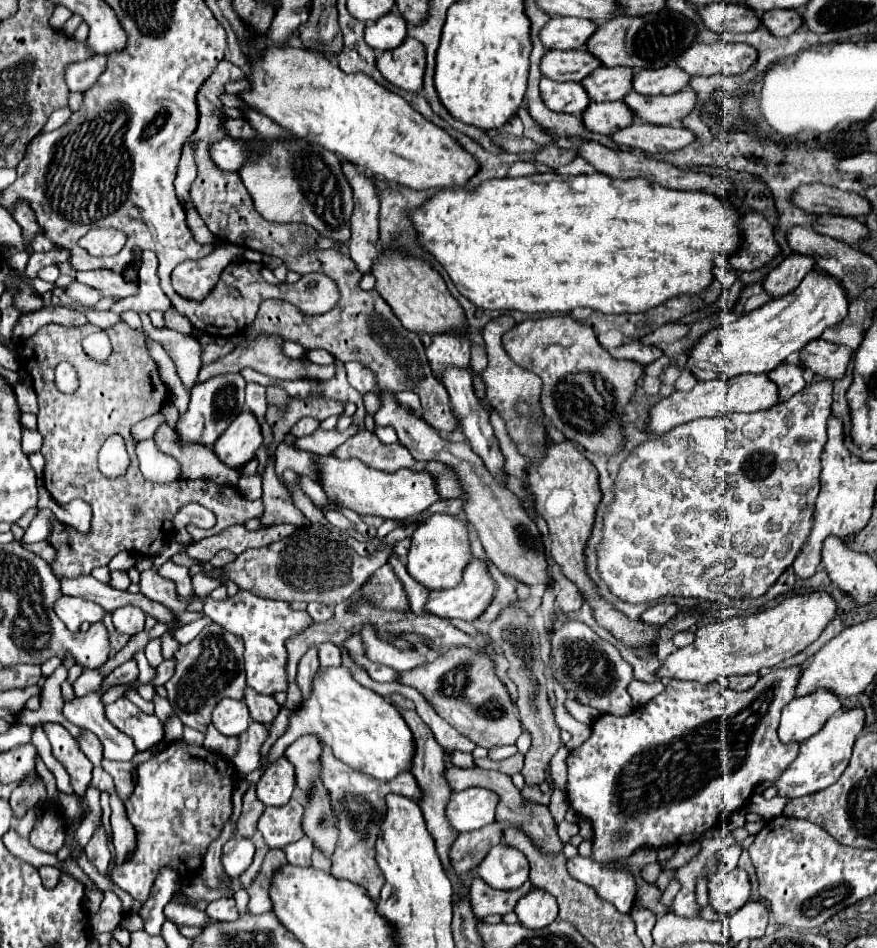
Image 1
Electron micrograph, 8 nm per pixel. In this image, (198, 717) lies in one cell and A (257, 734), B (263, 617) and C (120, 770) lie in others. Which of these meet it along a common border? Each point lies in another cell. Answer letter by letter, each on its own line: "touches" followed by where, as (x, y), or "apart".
A: apart
B: touches (244, 647)
C: apart

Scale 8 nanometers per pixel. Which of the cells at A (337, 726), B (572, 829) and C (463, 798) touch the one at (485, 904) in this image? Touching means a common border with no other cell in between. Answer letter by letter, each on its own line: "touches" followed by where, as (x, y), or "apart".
A: apart
B: apart
C: apart

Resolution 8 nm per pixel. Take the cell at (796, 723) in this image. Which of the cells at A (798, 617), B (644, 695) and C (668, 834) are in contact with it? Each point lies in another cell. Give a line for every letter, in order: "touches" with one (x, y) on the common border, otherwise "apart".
A: apart
B: apart
C: touches (778, 725)

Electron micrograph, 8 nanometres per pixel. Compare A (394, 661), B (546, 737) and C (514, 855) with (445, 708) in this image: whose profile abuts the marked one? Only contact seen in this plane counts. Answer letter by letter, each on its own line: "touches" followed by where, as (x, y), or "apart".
A: touches (414, 667)
B: touches (518, 716)
C: apart

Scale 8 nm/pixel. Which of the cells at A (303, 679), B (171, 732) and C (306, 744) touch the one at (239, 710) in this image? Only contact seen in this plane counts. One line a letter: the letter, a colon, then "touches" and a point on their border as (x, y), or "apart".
A: apart
B: apart
C: apart

